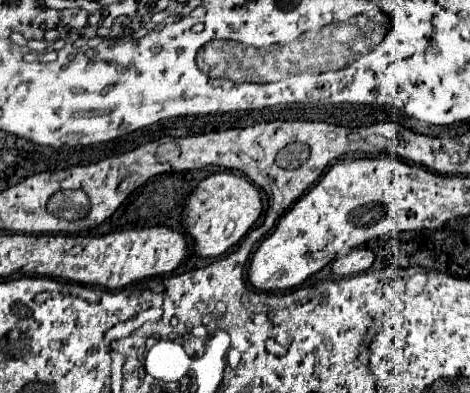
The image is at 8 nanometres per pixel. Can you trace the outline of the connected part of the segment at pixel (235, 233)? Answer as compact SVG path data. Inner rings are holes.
M214 174L204 178L188 196L180 214L184 230L194 240L194 254L216 258L238 244L262 214L262 200L254 184L238 174Z

